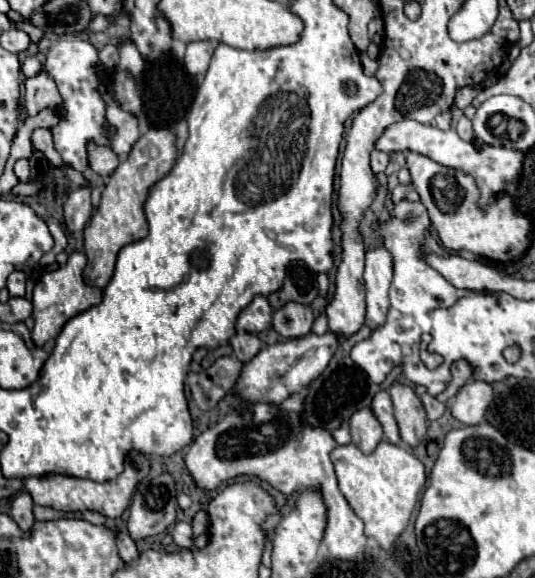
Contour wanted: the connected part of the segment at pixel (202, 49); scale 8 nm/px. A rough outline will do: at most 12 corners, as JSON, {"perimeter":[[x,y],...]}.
{"perimeter":[[189,43],[183,59],[185,71],[203,77],[215,45]]}

